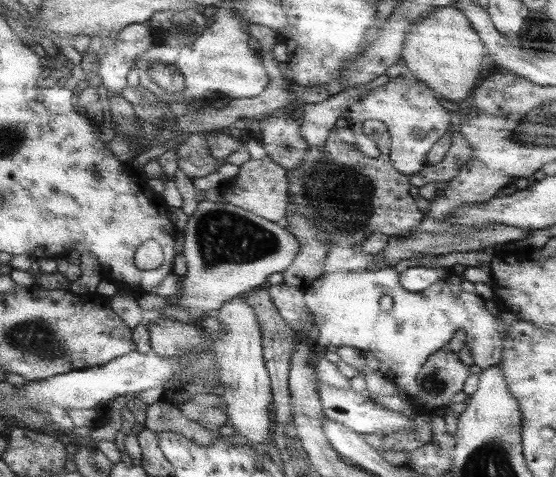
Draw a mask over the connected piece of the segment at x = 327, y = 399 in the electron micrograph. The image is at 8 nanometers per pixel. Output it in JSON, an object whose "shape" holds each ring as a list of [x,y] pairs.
{"shape":[[[318,379],[320,383],[320,396],[321,403],[323,403],[323,411],[325,411],[326,417],[360,433],[384,433],[389,435],[390,433],[399,433],[399,431],[406,431],[409,429],[415,421],[409,416],[403,415],[401,412],[390,411],[388,408],[377,404],[369,400],[364,392],[355,392],[350,389],[335,389],[326,385]]]}

